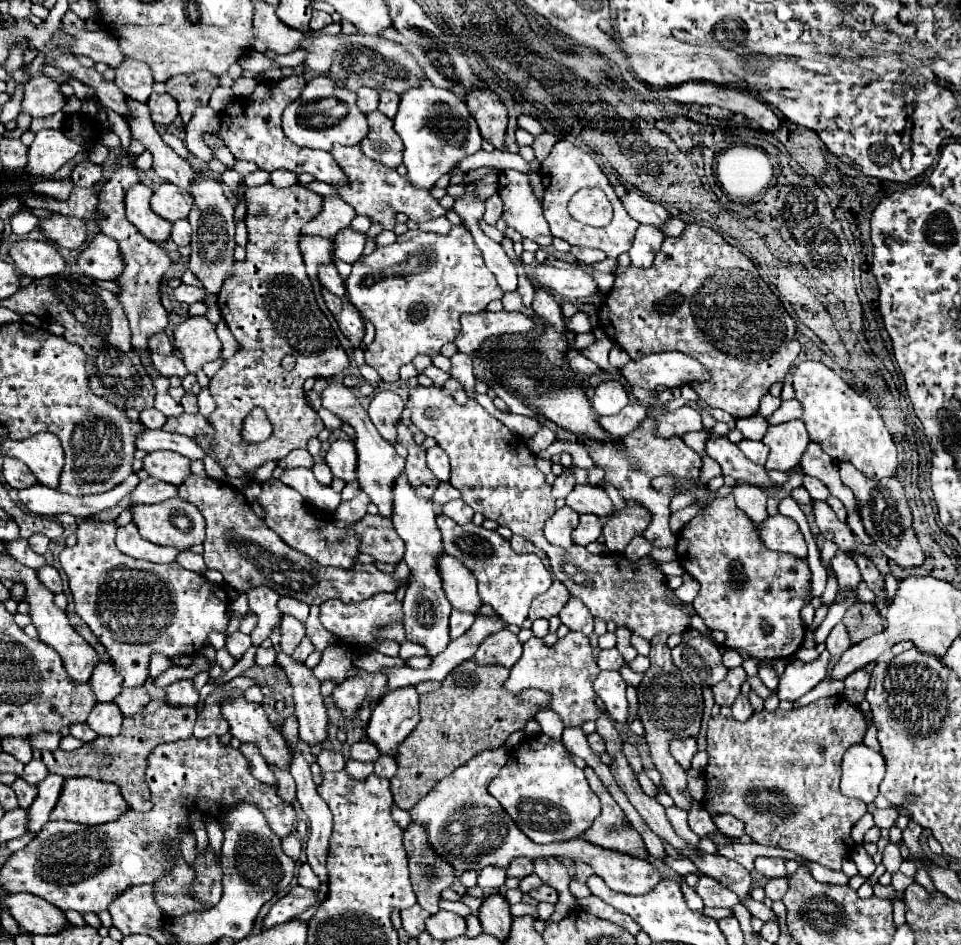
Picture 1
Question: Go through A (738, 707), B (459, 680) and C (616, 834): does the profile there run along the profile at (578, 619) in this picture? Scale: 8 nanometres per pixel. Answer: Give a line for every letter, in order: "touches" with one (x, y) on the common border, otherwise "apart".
A: apart
B: apart
C: apart

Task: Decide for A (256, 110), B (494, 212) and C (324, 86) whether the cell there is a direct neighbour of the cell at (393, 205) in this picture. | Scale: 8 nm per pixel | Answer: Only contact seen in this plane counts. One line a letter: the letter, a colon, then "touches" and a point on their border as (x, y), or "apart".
A: touches (341, 170)
B: apart
C: touches (344, 144)

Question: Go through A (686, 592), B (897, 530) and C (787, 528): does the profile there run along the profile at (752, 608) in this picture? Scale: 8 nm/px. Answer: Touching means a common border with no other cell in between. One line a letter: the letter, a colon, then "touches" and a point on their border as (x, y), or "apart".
A: touches (698, 584)
B: apart
C: touches (775, 550)

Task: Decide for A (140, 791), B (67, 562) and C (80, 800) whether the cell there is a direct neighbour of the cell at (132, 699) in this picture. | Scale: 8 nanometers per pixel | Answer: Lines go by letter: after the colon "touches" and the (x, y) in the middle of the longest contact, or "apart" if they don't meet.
A: touches (140, 711)
B: touches (132, 687)
C: apart

